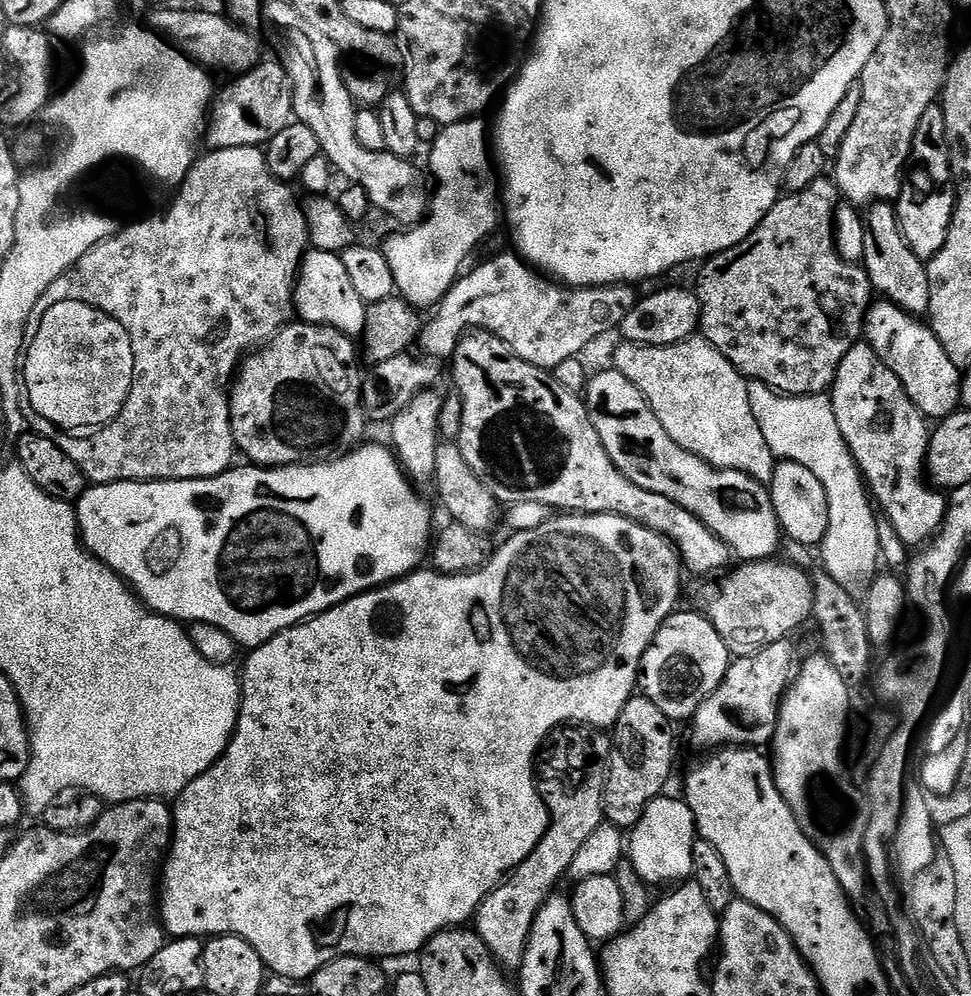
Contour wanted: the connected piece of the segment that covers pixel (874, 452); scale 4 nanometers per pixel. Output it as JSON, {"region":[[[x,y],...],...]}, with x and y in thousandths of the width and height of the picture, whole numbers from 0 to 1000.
{"region":[[[883,343],[873,352],[871,359],[867,359],[855,397],[859,420],[863,420],[863,432],[867,432],[867,440],[877,453],[880,464],[886,469],[897,501],[908,515],[909,521],[917,524],[921,536],[925,536],[925,540],[936,552],[946,551],[963,542],[972,526],[972,517],[976,514],[976,502],[971,493],[965,492],[953,482],[958,426],[941,408],[941,404],[937,404],[933,392],[929,392],[929,384],[925,384],[921,371],[907,363],[893,343]]]}

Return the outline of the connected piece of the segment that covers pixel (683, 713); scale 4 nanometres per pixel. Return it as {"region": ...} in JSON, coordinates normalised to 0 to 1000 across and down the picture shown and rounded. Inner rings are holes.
{"region":[[[697,612],[684,622],[659,666],[658,694],[693,725],[712,724],[723,705],[748,681],[752,656],[739,633],[716,612]]]}

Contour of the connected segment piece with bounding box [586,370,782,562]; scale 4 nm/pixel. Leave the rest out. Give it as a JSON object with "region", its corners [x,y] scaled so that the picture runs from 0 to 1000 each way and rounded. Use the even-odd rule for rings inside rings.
{"region":[[[633,371],[618,373],[615,378],[613,374],[604,387],[605,394],[606,422],[616,434],[616,440],[628,464],[632,464],[634,471],[649,484],[653,484],[653,488],[661,488],[661,492],[669,492],[674,496],[682,496],[718,518],[753,552],[755,559],[763,558],[763,563],[790,562],[804,553],[805,531],[795,507],[794,493],[788,487],[760,472],[732,470],[725,462],[702,452],[702,448],[698,448],[698,444],[694,444],[694,440],[690,440],[690,436],[682,432],[682,424],[678,424],[665,400],[661,400],[661,392],[657,392],[657,388],[653,388],[653,384],[645,380],[645,376]]]}

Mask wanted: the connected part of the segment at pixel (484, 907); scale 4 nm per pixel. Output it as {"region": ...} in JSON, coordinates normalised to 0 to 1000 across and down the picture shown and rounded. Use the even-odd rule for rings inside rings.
{"region":[[[617,782],[609,785],[601,794],[594,795],[593,799],[573,799],[571,806],[577,810],[577,825],[573,818],[565,818],[562,837],[558,845],[550,849],[546,861],[532,869],[490,914],[488,935],[520,973],[535,973],[554,914],[574,895],[573,887],[585,880],[587,869],[595,853],[599,853],[604,841],[608,841],[608,837],[623,826],[622,793]]]}

